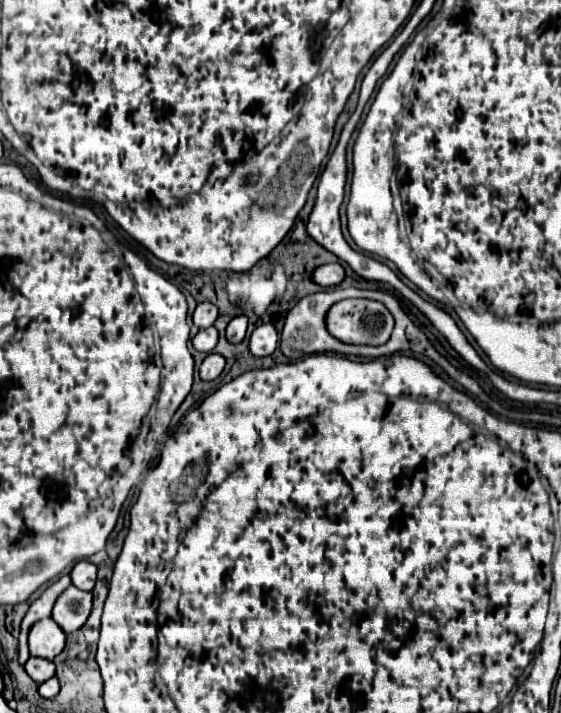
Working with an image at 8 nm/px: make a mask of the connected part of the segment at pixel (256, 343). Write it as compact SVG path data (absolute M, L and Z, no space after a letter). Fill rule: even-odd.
M272 324L258 326L250 336L250 352L254 356L270 356L278 348L278 332Z

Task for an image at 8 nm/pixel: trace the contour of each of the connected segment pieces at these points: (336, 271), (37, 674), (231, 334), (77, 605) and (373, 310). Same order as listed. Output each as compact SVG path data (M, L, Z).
M324 264L324 266L320 266L320 268L314 270L312 280L316 284L324 286L324 288L338 286L344 280L344 268L342 268L342 264Z
M30 658L24 668L32 676L32 680L38 682L38 684L46 682L48 678L52 678L56 674L54 662L52 660L46 660L46 658Z
M236 316L230 320L228 328L226 328L226 338L230 344L240 344L246 336L246 326L248 326L248 320L246 316Z
M76 586L66 588L52 610L52 618L56 620L56 624L62 624L64 632L76 632L88 618L92 608L92 592L84 592Z
M352 298L340 300L330 308L326 326L342 342L380 346L390 338L394 318L382 302Z

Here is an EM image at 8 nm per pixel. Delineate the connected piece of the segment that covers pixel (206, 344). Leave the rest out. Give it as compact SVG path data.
M214 326L206 328L206 330L200 330L194 338L192 338L192 346L198 350L198 352L212 352L214 346L218 342L218 330Z

